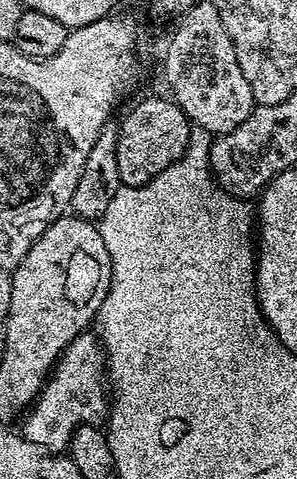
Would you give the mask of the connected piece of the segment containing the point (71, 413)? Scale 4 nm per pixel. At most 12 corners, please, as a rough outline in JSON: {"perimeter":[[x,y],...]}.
{"perimeter":[[84,333],[64,349],[22,416],[22,438],[70,448],[109,414],[103,348]]}

